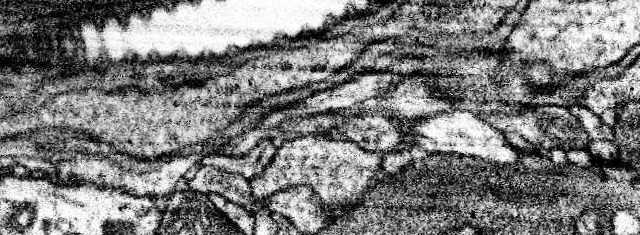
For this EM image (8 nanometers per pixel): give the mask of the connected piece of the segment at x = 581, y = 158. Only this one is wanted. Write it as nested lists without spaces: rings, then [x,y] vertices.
[[[571,149],[566,154],[568,161],[578,165],[578,167],[588,167],[592,163],[593,157],[585,150]]]

